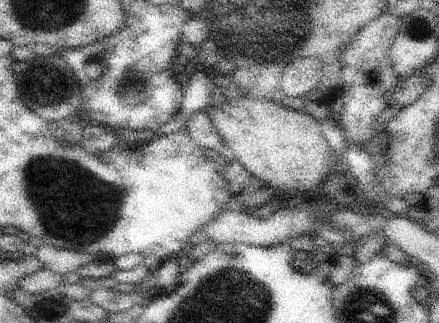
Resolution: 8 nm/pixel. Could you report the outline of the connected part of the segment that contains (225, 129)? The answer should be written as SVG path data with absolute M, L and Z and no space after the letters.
M224 94L204 111L237 161L254 178L266 181L270 187L319 192L326 176L334 169L331 167L342 162L327 143L320 123L304 111L247 96L228 101Z

